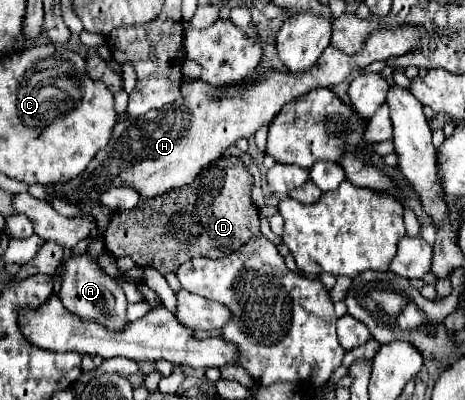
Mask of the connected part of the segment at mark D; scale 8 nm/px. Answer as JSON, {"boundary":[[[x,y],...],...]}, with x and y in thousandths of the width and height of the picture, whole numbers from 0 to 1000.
{"boundary":[[[473,393],[469,403],[456,403],[434,433],[426,433],[422,453],[404,463],[400,473],[366,478],[357,488],[331,493],[331,498],[301,498],[301,508],[280,528],[249,528],[237,548],[232,573],[224,578],[224,608],[228,623],[245,643],[284,643],[297,668],[331,668],[348,688],[378,683],[383,668],[417,643],[486,643],[503,628],[512,628],[529,603],[542,603],[542,593],[559,583],[559,548],[555,548],[555,518],[542,508],[538,493],[542,478],[542,438],[533,433],[529,413],[512,393]]]}

